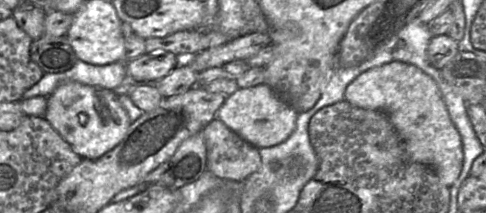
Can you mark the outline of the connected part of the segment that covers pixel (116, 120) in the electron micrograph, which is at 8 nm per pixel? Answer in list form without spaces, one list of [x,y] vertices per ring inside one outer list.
[[[74,81],[61,83],[47,97],[44,119],[82,159],[98,159],[112,150],[132,123],[115,91]]]

